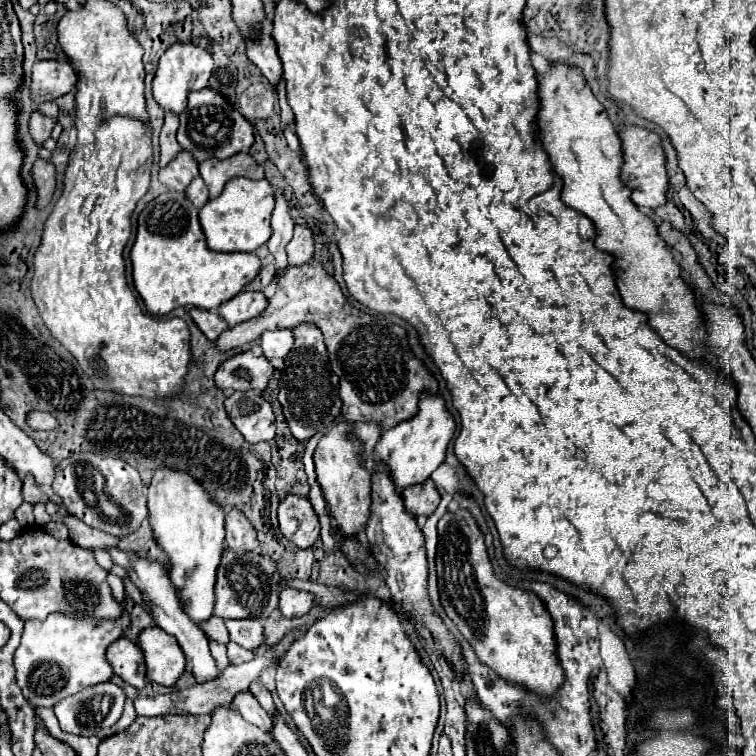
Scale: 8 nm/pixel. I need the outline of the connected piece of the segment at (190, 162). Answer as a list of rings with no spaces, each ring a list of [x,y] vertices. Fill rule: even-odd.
[[[179,152],[177,158],[159,170],[159,182],[175,192],[185,192],[195,176],[199,176],[199,164],[189,152]]]

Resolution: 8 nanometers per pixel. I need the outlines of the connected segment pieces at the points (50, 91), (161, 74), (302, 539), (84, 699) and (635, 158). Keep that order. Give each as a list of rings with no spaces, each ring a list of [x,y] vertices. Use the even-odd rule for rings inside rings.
[[[41,60],[33,64],[31,70],[31,98],[39,106],[41,102],[53,102],[59,96],[67,94],[77,84],[77,74],[71,64]]]
[[[173,44],[159,60],[151,88],[153,98],[165,112],[181,114],[187,108],[187,94],[193,90],[207,88],[211,72],[213,72],[213,56],[207,50],[195,44]]]
[[[287,496],[279,504],[281,534],[299,548],[311,548],[319,538],[319,520],[307,498]]]
[[[105,682],[105,684],[89,686],[89,688],[81,690],[79,694],[69,696],[67,700],[61,700],[59,704],[55,704],[53,712],[55,712],[55,716],[59,720],[59,726],[61,726],[63,732],[81,734],[81,736],[95,736],[103,728],[113,726],[121,718],[123,702],[125,702],[125,696],[123,696],[121,688],[115,686],[113,682]]]
[[[623,126],[619,132],[619,138],[623,142],[623,156],[625,164],[621,170],[621,180],[633,188],[631,200],[639,208],[659,208],[667,202],[667,188],[669,188],[669,178],[665,170],[665,158],[663,158],[663,148],[661,140],[655,132],[639,128],[639,126]]]

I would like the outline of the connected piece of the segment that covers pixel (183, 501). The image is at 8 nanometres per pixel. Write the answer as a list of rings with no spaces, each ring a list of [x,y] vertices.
[[[157,466],[149,484],[149,522],[155,540],[171,560],[171,582],[181,592],[185,614],[195,622],[211,618],[215,606],[215,576],[225,546],[225,512],[203,492],[203,486],[187,472]]]

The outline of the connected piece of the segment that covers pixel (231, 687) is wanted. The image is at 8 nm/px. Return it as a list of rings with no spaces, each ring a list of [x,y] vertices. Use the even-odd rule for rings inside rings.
[[[291,632],[291,634],[287,634],[277,646],[273,646],[271,650],[267,650],[263,656],[255,656],[251,662],[247,662],[247,664],[239,664],[239,666],[227,666],[223,672],[221,672],[221,676],[219,676],[219,680],[215,680],[215,682],[205,682],[205,684],[195,684],[193,688],[187,688],[187,690],[171,690],[171,692],[167,692],[167,694],[161,694],[161,696],[137,696],[135,698],[135,710],[137,710],[137,714],[139,716],[163,716],[163,714],[209,714],[215,706],[219,706],[219,704],[231,704],[231,700],[233,700],[233,696],[237,694],[237,692],[241,692],[241,690],[247,690],[249,688],[249,684],[255,680],[255,678],[259,678],[259,674],[261,674],[261,670],[271,662],[271,660],[275,660],[275,658],[279,658],[279,656],[283,656],[285,654],[285,650],[289,648],[289,644],[291,644],[291,640],[295,640],[299,634],[297,632]]]

